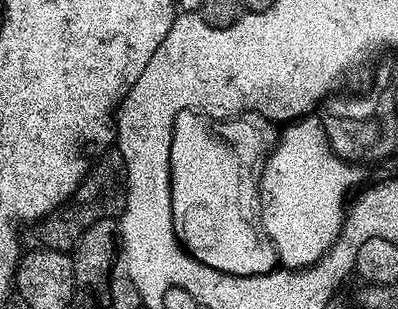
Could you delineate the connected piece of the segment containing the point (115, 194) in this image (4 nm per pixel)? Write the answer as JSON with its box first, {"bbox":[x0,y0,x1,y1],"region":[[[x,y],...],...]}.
{"bbox":[35,150,128,253],"region":[[[109,150],[92,165],[84,181],[78,185],[76,192],[55,212],[45,216],[35,225],[36,244],[55,252],[71,253],[75,249],[83,232],[102,219],[116,220],[123,213],[128,201],[128,171],[126,162],[118,150]]]}

